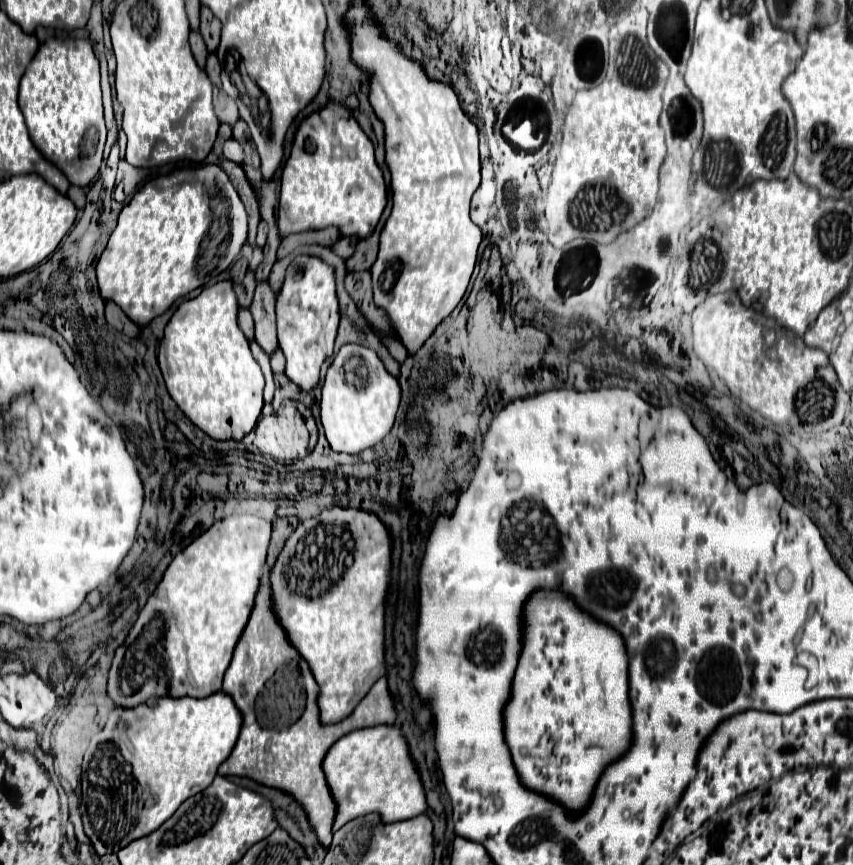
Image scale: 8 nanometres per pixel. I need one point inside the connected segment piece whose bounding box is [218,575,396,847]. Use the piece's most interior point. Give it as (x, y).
(271, 685)

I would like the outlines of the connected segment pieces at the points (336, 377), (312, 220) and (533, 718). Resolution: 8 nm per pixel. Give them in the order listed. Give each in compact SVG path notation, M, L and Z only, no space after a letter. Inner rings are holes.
M356 343L344 345L328 367L322 399L320 399L320 423L324 435L338 453L360 453L368 447L380 443L394 425L394 417L400 405L400 385L392 377L378 355ZM364 365L368 369L368 379L364 381Z
M330 103L326 109L306 117L294 137L292 153L282 171L282 191L280 191L280 209L278 209L278 229L286 237L290 233L300 233L308 229L338 227L344 237L368 237L380 221L380 215L386 207L388 191L382 169L374 157L374 145L360 129L358 121L350 111L340 103Z
M534 591L534 595L530 595L530 599L526 601L526 607L522 609L522 655L518 659L518 667L512 679L512 687L510 687L510 703L506 703L506 709L502 711L504 715L504 739L506 745L510 749L516 773L520 777L520 783L526 785L526 789L540 793L564 807L568 807L570 815L580 815L592 799L594 787L598 783L598 779L602 777L602 771L618 761L618 757L622 757L632 743L632 705L628 699L628 653L626 653L626 645L624 645L624 637L612 629L610 625L586 615L586 611L582 611L572 599L566 599L566 595L562 595L562 591Z

